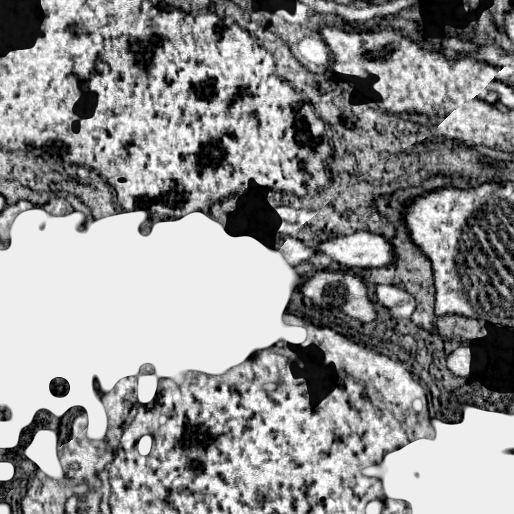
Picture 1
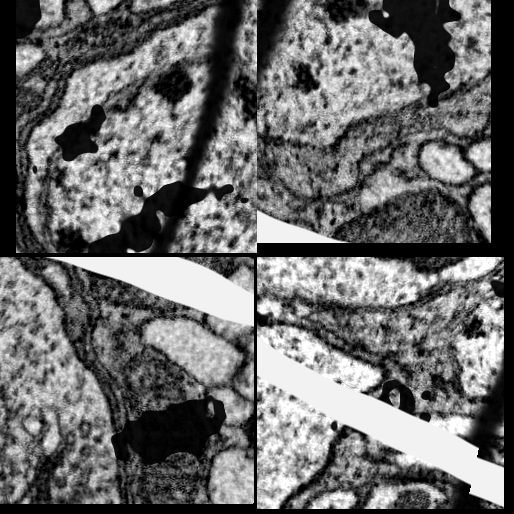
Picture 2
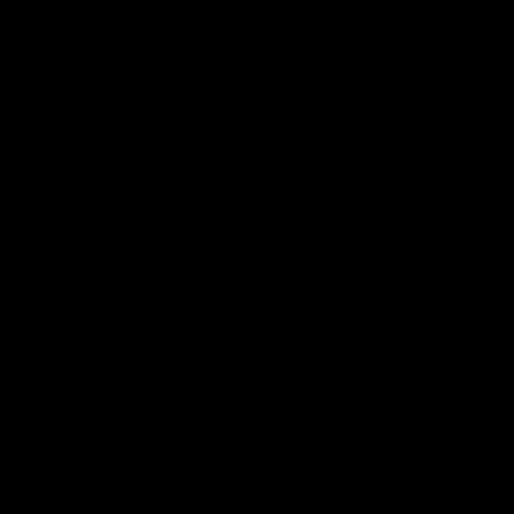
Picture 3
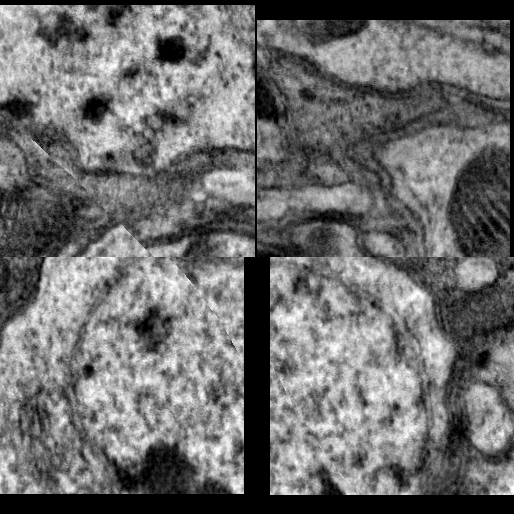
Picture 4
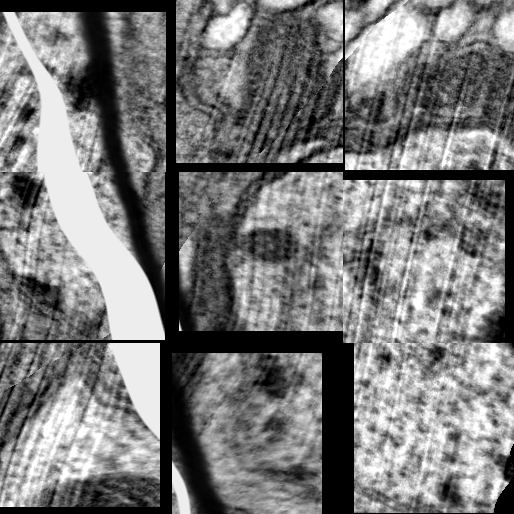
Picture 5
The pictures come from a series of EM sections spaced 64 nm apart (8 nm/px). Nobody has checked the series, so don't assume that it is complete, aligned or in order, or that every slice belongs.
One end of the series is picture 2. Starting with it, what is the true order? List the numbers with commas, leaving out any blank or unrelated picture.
2, 5, 4, 1

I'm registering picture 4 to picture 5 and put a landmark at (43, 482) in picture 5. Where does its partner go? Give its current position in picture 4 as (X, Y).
(463, 160)

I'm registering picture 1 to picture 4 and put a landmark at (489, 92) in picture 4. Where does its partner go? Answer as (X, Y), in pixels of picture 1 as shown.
(493, 144)

